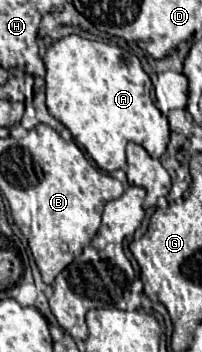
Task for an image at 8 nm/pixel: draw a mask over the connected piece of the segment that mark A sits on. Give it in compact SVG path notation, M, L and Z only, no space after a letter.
M71 34L46 50L44 64L48 112L70 130L72 138L86 148L102 170L114 172L126 166L124 148L128 142L144 146L152 158L166 152L170 140L168 120L152 102L152 82L132 52Z

